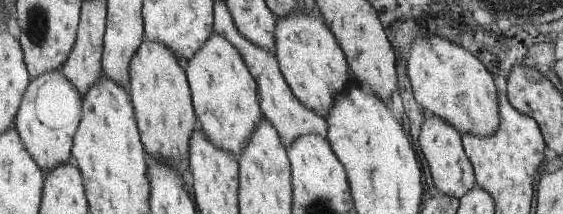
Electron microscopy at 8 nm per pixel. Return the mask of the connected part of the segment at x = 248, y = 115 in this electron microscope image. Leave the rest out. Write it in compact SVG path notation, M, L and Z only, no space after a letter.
M212 34L185 62L184 70L200 130L220 150L238 157L263 117L259 110L258 88L239 51L222 34Z

